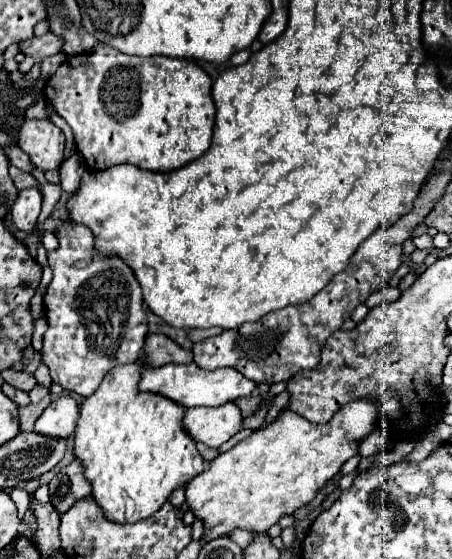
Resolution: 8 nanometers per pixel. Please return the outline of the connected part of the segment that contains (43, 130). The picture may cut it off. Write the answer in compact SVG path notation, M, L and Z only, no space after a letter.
M48 118L26 120L18 134L18 146L42 172L56 170L64 160L64 134Z

